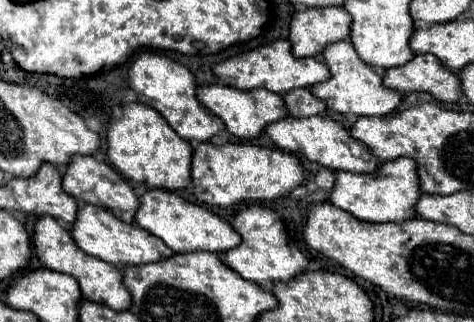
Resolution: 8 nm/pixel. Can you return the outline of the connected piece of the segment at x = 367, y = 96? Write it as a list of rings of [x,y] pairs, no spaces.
[[[349,40],[327,44],[321,52],[321,60],[329,68],[331,76],[329,80],[319,82],[317,86],[309,86],[309,88],[313,90],[313,94],[317,94],[317,98],[321,98],[321,102],[327,104],[329,110],[335,110],[339,114],[355,114],[355,116],[385,116],[399,106],[401,94],[381,84],[381,74],[375,68],[367,66],[357,56]]]

